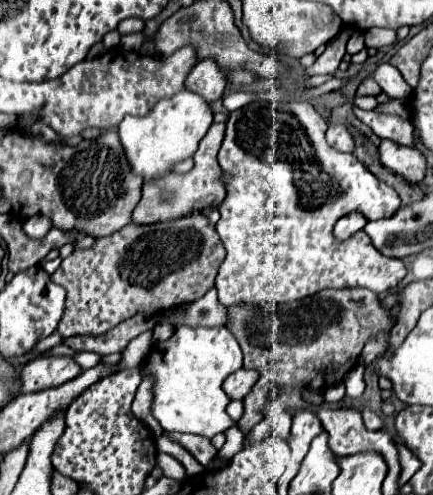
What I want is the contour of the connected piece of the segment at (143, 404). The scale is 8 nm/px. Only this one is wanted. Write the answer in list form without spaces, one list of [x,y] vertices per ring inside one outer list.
[[[143,381],[143,385],[139,385],[137,389],[137,395],[135,395],[135,401],[133,401],[133,413],[137,419],[141,419],[155,437],[161,437],[163,435],[163,429],[161,425],[155,421],[155,417],[151,415],[151,381]]]

